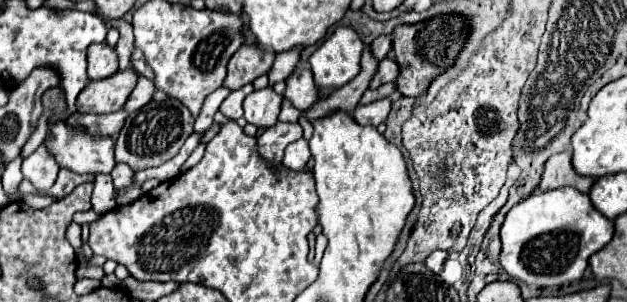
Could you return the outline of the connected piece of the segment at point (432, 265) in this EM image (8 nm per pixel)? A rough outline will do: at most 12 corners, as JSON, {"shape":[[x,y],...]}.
{"shape":[[434,251],[426,259],[426,267],[440,273],[446,251]]}

